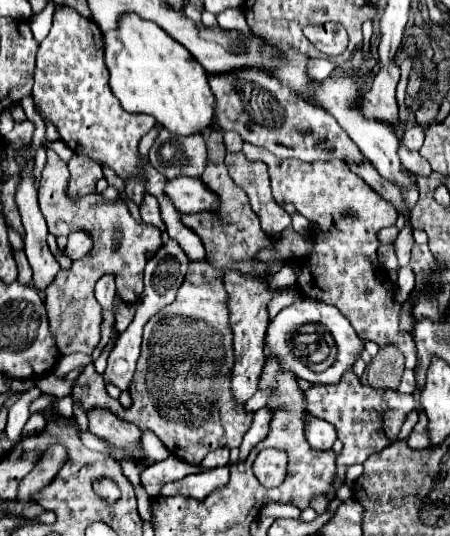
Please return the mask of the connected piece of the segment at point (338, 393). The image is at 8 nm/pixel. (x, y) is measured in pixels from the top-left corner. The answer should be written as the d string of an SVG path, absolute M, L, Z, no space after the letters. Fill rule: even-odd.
M350 370L344 374L342 382L336 386L310 386L304 390L308 412L316 418L328 420L342 440L344 448L336 456L336 490L344 484L346 470L352 464L362 464L374 452L396 442L400 426L410 410L414 410L412 394L400 394L396 390L374 390L370 386L362 386L356 374Z

